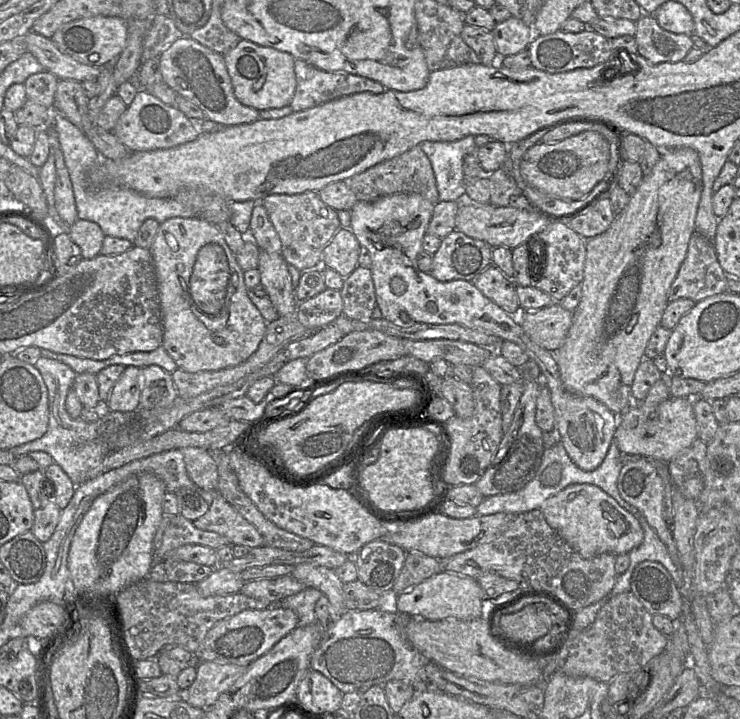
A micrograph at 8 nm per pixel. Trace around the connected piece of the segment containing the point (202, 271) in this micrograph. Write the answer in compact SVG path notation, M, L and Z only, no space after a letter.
M170 218L160 223L149 251L158 285L163 346L178 368L191 373L216 371L247 360L264 336L266 321L249 299L244 271L217 226L200 218Z

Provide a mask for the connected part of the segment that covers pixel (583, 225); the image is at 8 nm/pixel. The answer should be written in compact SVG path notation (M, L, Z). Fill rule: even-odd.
M604 191L594 204L566 223L580 236L592 238L605 232L614 218L611 201Z

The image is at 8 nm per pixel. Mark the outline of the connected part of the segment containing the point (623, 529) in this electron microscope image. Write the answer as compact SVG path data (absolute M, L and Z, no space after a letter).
M569 485L546 499L540 509L550 527L583 558L603 553L629 554L644 538L638 519L595 485Z

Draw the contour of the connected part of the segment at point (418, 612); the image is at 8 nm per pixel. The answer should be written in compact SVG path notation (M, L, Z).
M441 571L407 591L397 595L398 613L430 621L446 618L472 620L482 616L482 591L476 579L456 572Z

